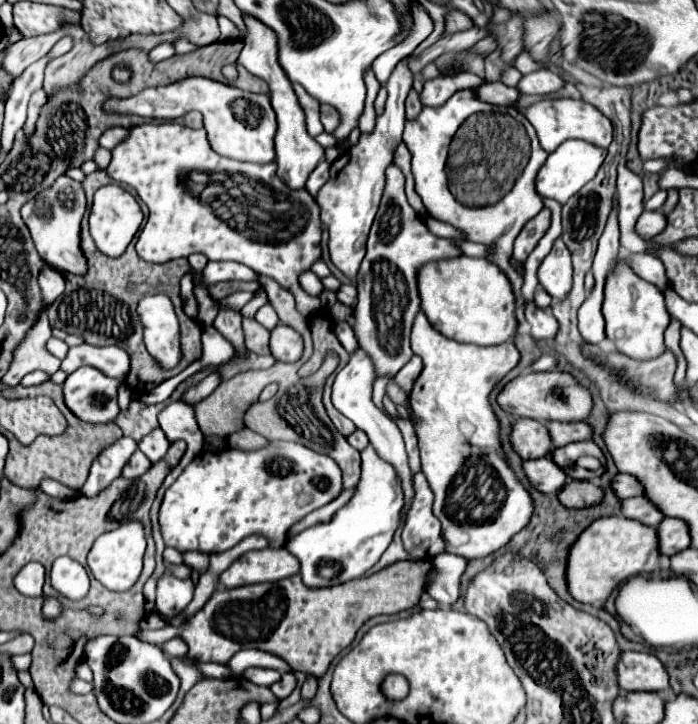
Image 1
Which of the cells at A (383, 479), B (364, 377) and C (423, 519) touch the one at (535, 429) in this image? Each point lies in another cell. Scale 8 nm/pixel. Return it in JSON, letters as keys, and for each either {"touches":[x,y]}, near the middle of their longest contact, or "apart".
{"A":"apart","B":"apart","C":"apart"}

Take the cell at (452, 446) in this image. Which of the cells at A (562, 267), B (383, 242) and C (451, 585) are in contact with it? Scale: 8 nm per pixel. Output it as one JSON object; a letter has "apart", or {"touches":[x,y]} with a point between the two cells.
{"A":"apart","B":{"touches":[410,332]},"C":{"touches":[456,554]}}

